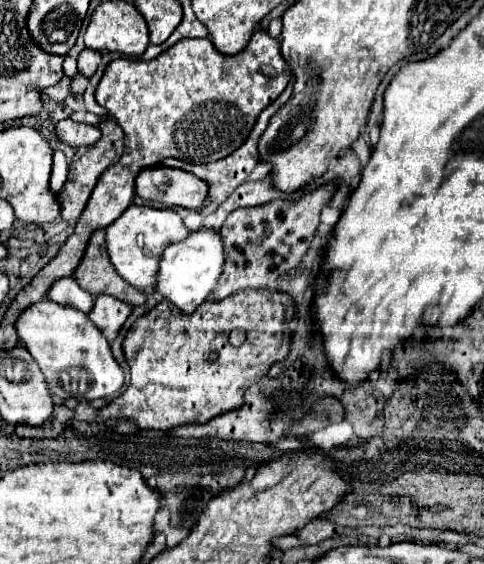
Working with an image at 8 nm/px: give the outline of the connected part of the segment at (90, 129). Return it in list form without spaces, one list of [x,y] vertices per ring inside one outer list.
[[[63,119],[55,125],[55,133],[57,137],[71,145],[71,147],[83,147],[83,145],[93,145],[99,137],[101,131],[95,125],[85,125],[85,123],[75,123],[71,119]]]

